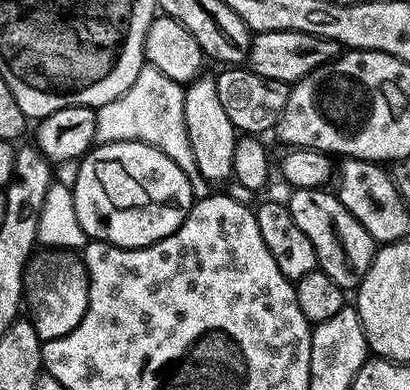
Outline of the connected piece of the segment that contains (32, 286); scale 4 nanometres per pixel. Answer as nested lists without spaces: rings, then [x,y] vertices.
[[[72,249],[37,250],[24,270],[23,306],[41,341],[73,331],[88,308],[88,271],[83,258]]]

